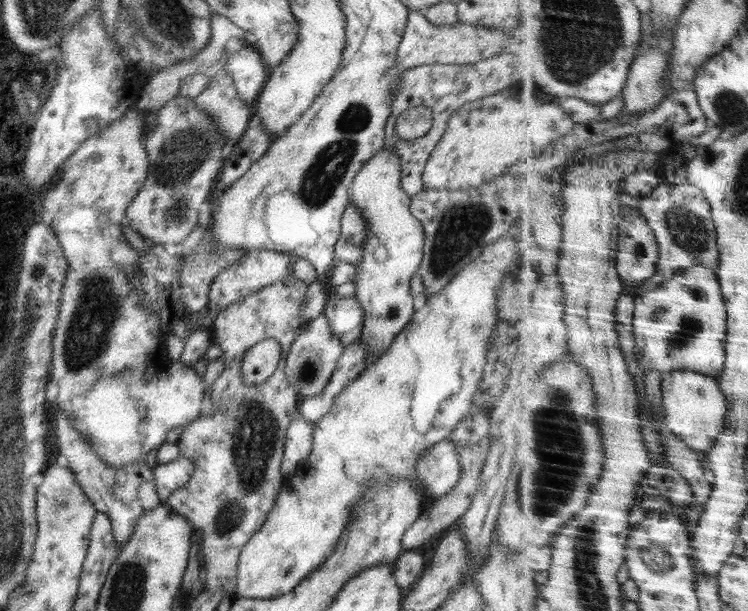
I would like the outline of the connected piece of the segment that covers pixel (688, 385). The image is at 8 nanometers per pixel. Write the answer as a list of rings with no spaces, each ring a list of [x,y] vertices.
[[[676,370],[663,377],[663,395],[665,424],[692,448],[704,454],[711,451],[727,428],[727,414],[731,410],[730,401],[727,400],[727,393],[719,378],[692,370]]]

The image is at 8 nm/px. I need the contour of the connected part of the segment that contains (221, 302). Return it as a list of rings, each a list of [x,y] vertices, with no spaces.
[[[249,249],[236,264],[232,264],[230,268],[224,268],[212,280],[212,284],[210,284],[208,290],[208,300],[205,304],[206,315],[216,314],[216,312],[224,310],[233,302],[262,290],[264,285],[271,285],[272,283],[283,281],[292,274],[298,280],[306,282],[306,284],[317,280],[314,266],[304,258],[266,249]]]

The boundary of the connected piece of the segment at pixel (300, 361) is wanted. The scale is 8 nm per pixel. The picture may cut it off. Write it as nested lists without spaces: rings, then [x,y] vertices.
[[[324,314],[311,320],[308,327],[304,327],[296,336],[286,356],[284,372],[288,382],[301,398],[315,396],[324,390],[324,386],[330,382],[332,372],[336,370],[336,364],[344,349],[342,341],[332,333],[328,318]]]

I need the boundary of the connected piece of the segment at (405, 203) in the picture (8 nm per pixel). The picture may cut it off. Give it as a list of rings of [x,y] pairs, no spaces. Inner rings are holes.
[[[382,147],[368,159],[349,187],[352,204],[360,210],[368,236],[362,245],[362,260],[355,297],[364,309],[360,341],[364,341],[372,360],[384,353],[396,335],[406,327],[417,302],[410,295],[410,278],[420,268],[423,257],[424,229],[412,216],[412,196],[401,187],[400,155],[392,147]]]

